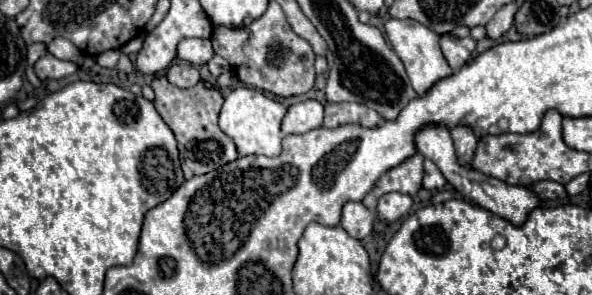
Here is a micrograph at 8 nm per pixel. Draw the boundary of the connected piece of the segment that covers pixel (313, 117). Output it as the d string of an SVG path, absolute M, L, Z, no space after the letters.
M304 100L292 104L282 120L284 134L306 134L312 128L322 126L324 106L318 100Z

